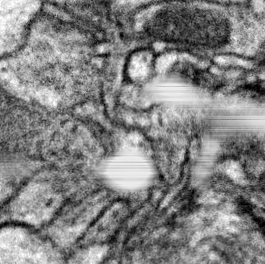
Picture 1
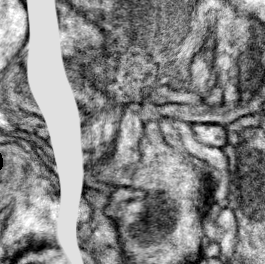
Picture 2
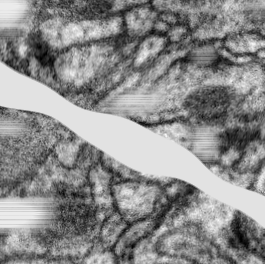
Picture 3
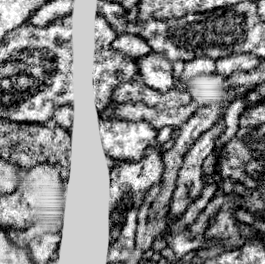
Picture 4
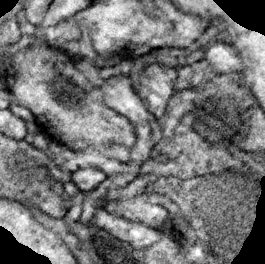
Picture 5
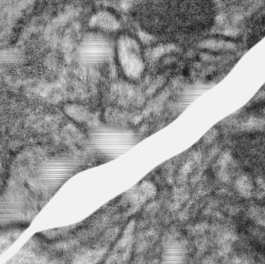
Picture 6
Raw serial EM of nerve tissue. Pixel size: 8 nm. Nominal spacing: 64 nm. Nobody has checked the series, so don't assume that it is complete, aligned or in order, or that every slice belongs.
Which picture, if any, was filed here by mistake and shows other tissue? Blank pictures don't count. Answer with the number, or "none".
none

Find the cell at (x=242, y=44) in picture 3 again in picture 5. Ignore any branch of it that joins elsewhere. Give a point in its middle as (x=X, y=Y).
(x=7, y=121)

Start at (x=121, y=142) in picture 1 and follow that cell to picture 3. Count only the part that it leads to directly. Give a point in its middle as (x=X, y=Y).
(x=178, y=136)

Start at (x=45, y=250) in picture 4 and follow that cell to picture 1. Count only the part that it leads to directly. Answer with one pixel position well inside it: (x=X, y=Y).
(x=70, y=227)

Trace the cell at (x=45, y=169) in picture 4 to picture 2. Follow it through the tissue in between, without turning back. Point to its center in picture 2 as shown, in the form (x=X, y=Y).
(x=76, y=33)

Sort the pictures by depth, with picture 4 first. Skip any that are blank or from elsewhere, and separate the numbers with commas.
4, 6, 1, 2, 5, 3

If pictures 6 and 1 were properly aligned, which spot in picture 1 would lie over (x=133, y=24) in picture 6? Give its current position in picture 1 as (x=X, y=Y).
(x=147, y=38)

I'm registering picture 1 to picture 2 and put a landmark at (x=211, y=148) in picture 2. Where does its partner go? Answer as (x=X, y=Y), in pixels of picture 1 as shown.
(x=154, y=64)

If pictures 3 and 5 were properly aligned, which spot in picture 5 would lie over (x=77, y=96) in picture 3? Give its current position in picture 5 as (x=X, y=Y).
(x=160, y=191)

